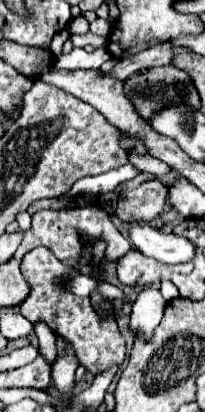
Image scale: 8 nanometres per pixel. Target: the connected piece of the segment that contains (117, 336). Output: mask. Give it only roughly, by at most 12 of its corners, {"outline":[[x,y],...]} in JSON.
{"outline":[[38,246],[22,258],[30,296],[18,306],[74,348],[92,376],[122,366],[114,318],[56,276],[78,272]]}

